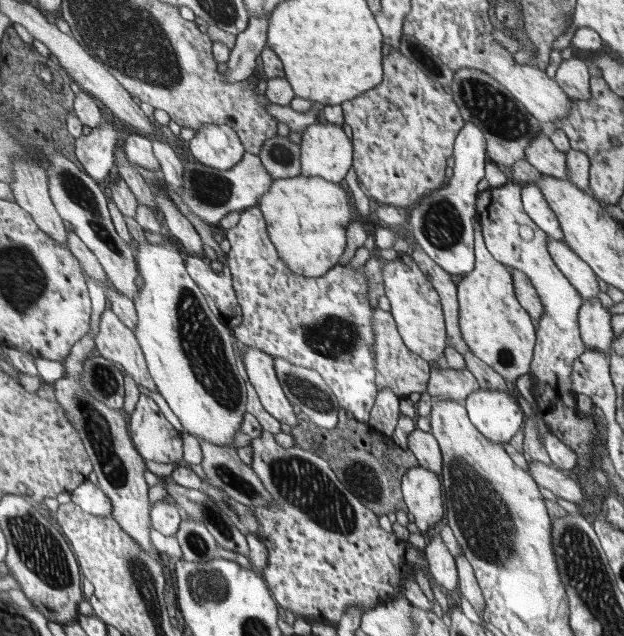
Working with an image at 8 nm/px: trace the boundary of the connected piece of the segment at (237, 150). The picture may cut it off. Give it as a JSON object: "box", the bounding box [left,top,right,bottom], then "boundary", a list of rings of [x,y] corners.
{"box":[189,124,246,170],"boundary":[[[204,124],[189,141],[192,156],[212,169],[231,170],[244,159],[246,148],[235,128]]]}

